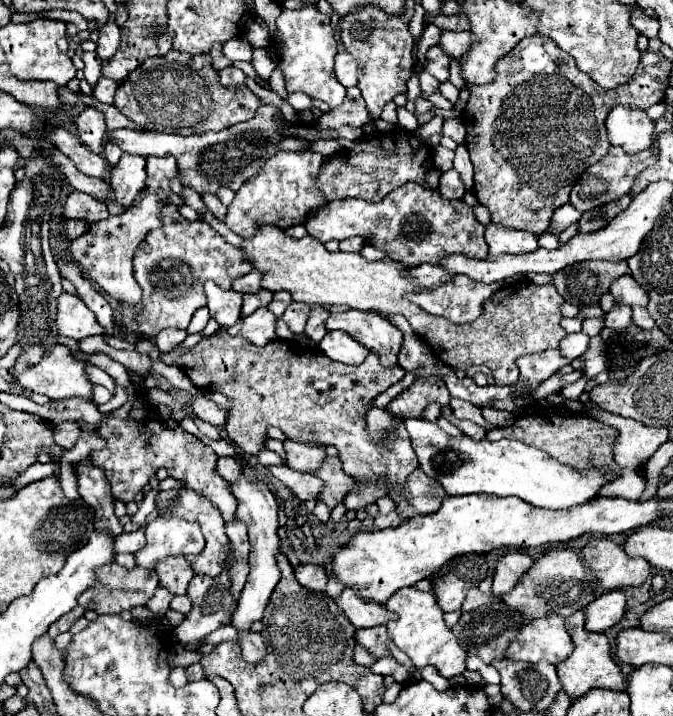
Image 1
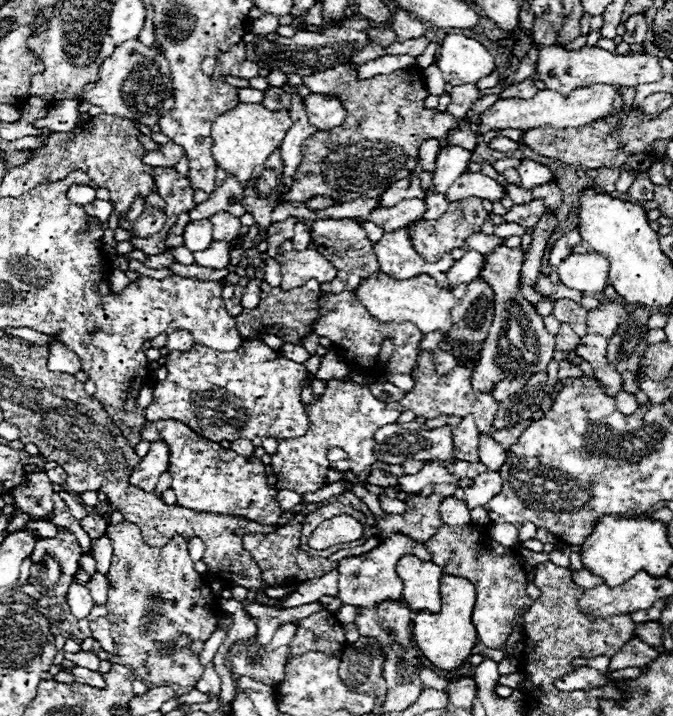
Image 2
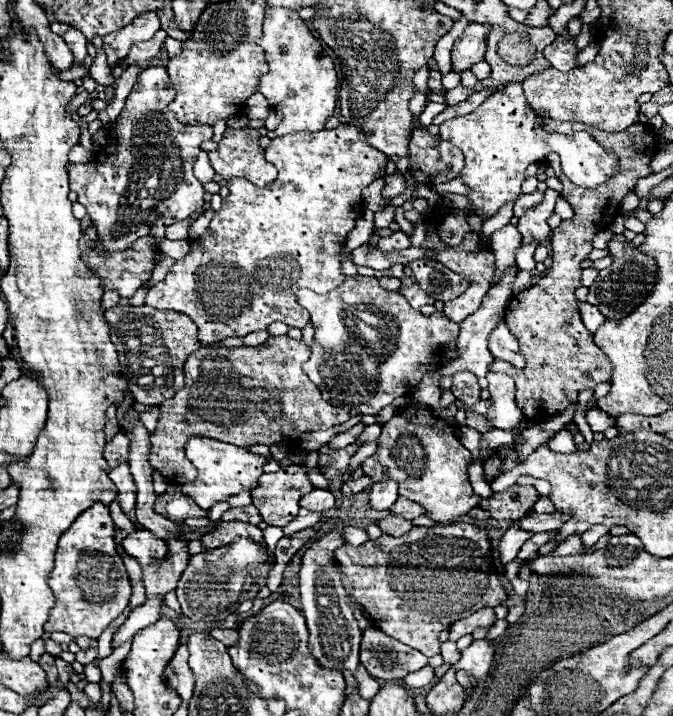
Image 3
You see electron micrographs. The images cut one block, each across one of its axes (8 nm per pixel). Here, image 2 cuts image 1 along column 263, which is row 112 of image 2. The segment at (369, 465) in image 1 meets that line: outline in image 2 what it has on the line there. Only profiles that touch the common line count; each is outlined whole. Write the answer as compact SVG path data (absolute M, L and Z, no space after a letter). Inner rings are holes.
M348 64L346 68L348 70L336 66L302 78L312 92L336 94L346 108L346 120L338 128L320 130L304 140L302 162L290 190L282 194L284 200L304 202L312 196L328 196L336 202L350 202L356 198L376 198L396 180L414 172L422 140L440 140L458 126L452 114L424 108L428 90L420 68L378 74L366 80L356 78L354 64Z

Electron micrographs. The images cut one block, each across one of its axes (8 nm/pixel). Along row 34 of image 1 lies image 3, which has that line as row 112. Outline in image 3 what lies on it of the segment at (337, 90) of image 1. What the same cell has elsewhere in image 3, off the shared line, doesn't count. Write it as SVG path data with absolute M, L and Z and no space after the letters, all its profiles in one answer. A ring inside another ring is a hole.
M286 10L286 22L272 22L272 26L264 26L264 34L256 40L256 44L264 50L264 58L270 66L268 74L260 76L258 92L272 108L286 106L286 120L282 120L274 132L284 136L322 130L336 110L338 76L334 62L324 54L324 48L316 40L312 28L298 16L296 10Z

